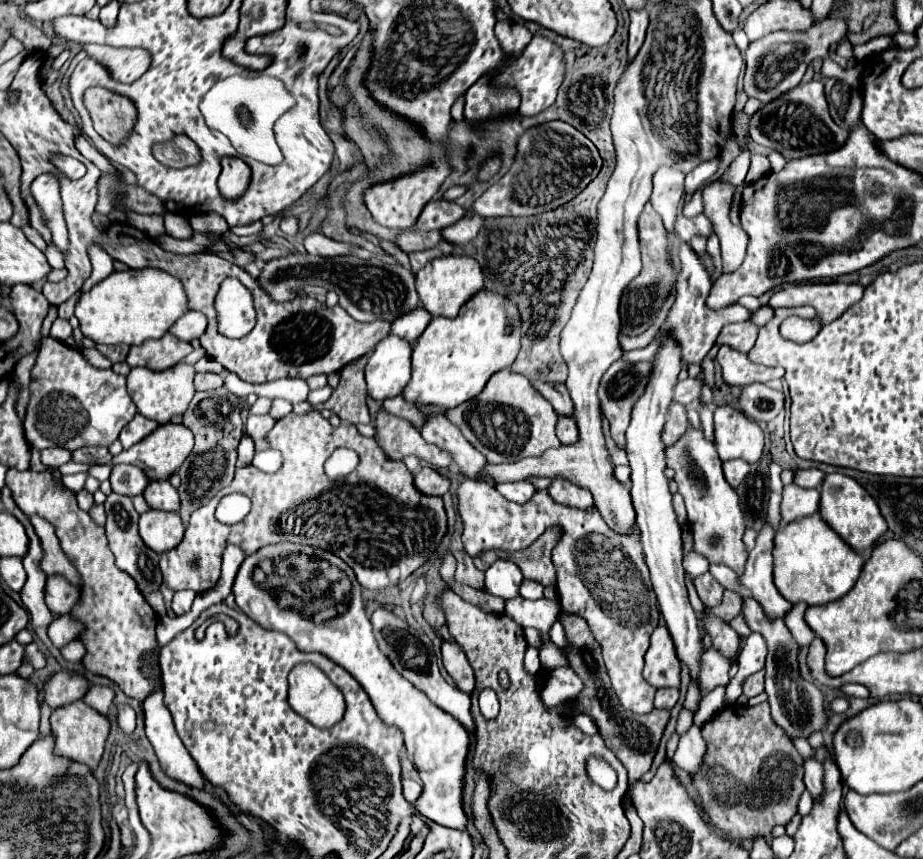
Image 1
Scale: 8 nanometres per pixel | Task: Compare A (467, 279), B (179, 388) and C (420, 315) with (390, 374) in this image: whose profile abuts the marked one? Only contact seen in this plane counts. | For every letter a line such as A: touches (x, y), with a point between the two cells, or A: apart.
A: apart
B: apart
C: touches (402, 337)

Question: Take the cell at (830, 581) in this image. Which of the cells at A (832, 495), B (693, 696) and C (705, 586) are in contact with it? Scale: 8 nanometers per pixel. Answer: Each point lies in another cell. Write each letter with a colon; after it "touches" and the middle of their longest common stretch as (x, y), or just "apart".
A: touches (839, 535)
B: apart
C: apart

